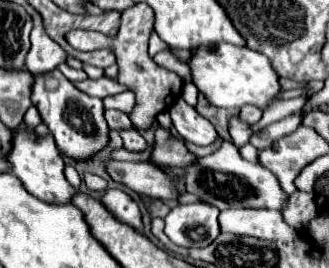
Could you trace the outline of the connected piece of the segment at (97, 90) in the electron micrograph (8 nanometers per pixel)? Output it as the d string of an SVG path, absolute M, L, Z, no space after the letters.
M101 77L97 81L93 79L85 79L85 81L75 81L73 83L79 91L91 95L91 97L107 97L107 95L115 95L115 93L121 93L125 91L123 87L119 87L119 83L115 83L115 79L107 79L107 77Z

